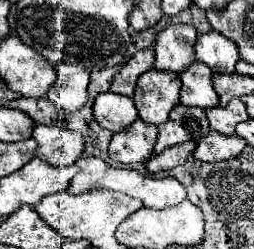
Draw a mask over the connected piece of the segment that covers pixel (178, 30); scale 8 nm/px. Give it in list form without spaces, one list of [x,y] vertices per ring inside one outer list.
[[[171,24],[165,30],[157,32],[155,36],[155,68],[157,70],[169,70],[169,72],[181,72],[195,60],[193,44],[197,40],[197,30],[191,24]]]

